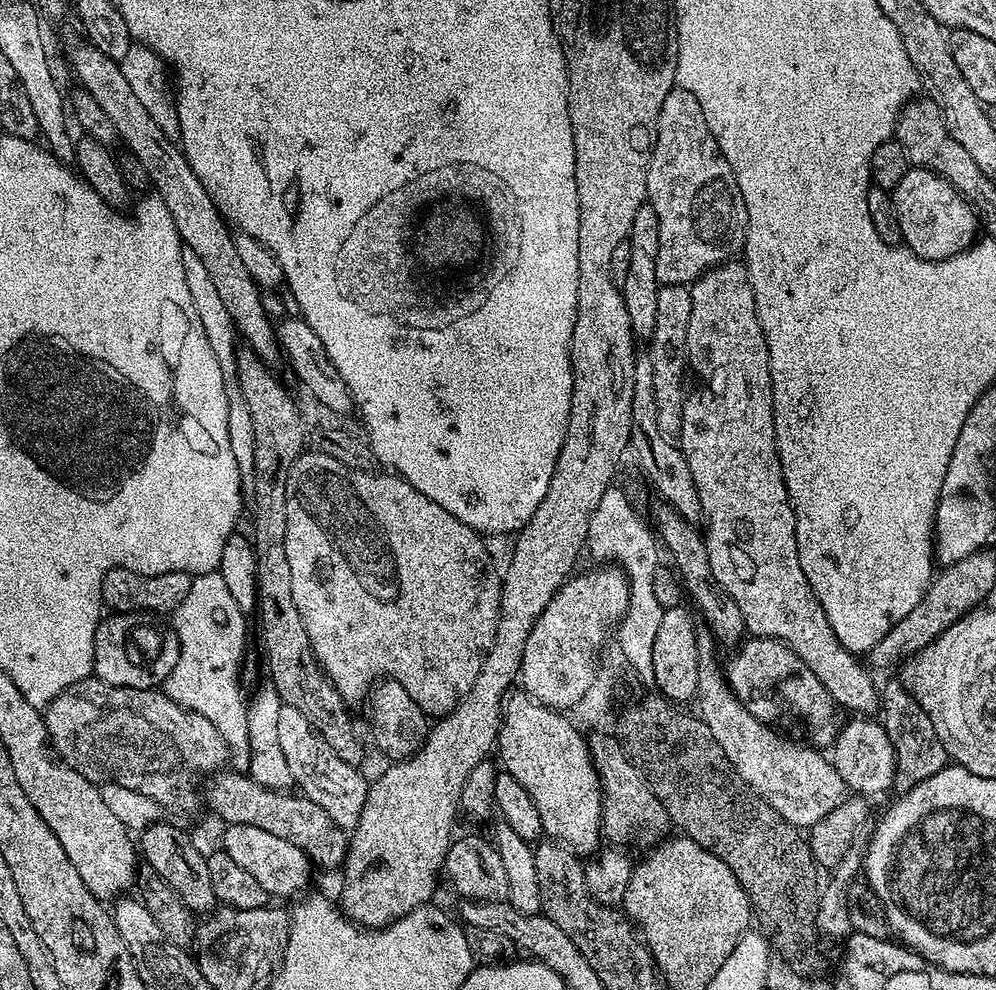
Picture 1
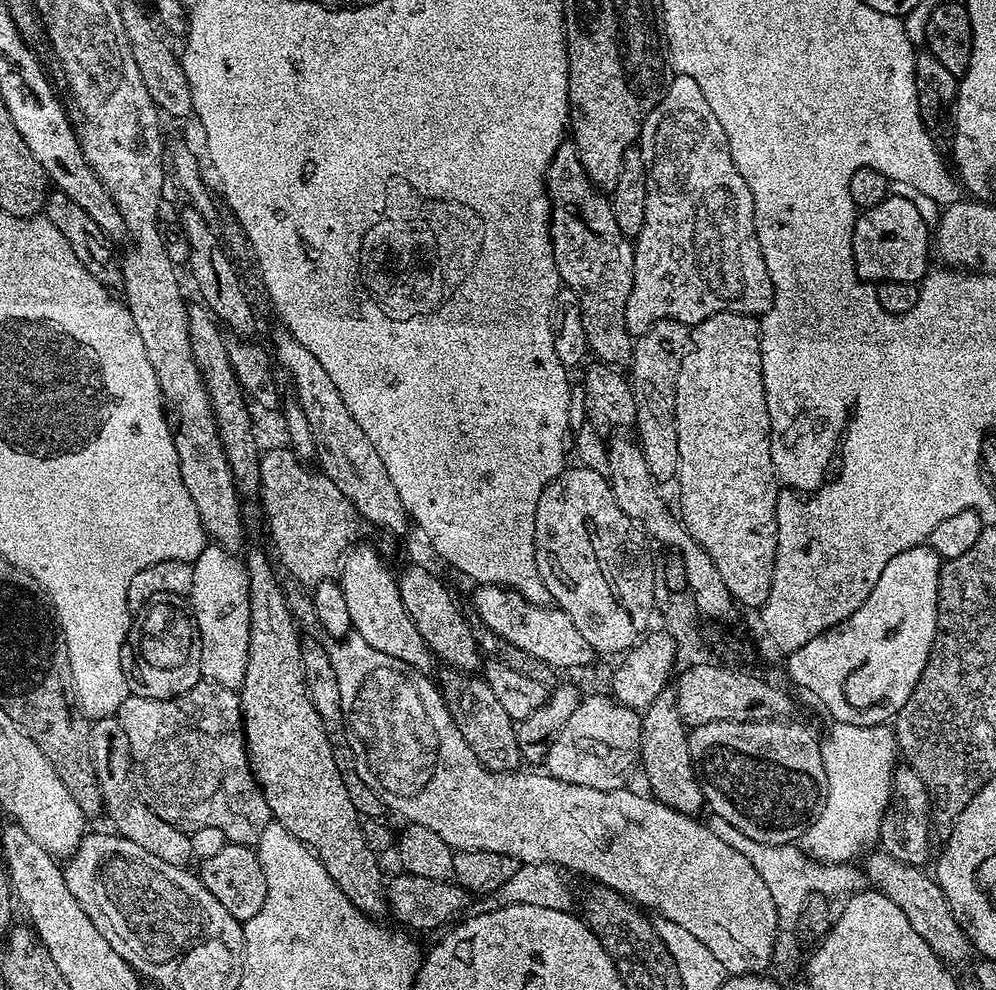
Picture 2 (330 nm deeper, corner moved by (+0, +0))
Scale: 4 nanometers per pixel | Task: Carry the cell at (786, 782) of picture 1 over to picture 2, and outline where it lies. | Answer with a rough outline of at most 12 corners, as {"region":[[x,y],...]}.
{"region":[[867,853],[867,883],[952,965],[973,946],[923,867]]}

